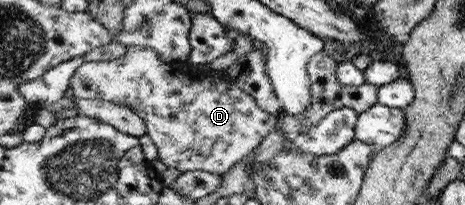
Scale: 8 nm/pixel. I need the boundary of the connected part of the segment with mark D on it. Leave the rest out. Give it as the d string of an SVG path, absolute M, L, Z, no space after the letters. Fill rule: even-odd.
M137 45L127 48L125 55L115 60L83 62L75 70L70 81L70 87L73 89L74 96L79 99L100 99L101 101L113 102L132 108L133 111L137 112L137 115L140 115L145 119L147 134L157 146L159 160L163 162L167 168L177 169L181 172L209 171L209 173L215 173L215 175L225 175L233 165L242 161L245 157L251 157L253 161L251 161L251 171L249 172L249 175L253 175L259 170L261 164L269 162L273 156L277 156L279 152L285 150L286 147L289 146L288 141L284 140L286 137L283 134L280 134L276 129L277 115L273 115L272 112L266 112L264 108L261 108L254 96L239 89L233 81L230 81L219 73L213 77L205 77L205 81L203 81L203 73L199 73L199 68L194 69L193 71L179 71L179 69L175 71L175 69L171 69L171 62L163 63L163 60L157 55L157 52L152 47L140 47L140 45Z

